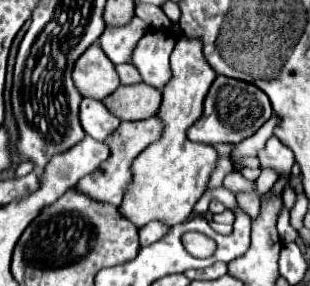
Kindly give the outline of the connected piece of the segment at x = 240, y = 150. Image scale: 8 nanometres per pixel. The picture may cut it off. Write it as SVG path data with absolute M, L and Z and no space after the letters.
M273 115L255 135L251 135L249 139L243 139L241 143L233 145L231 157L257 157L257 153L265 147L267 139L273 135L273 129L279 125L279 117Z

